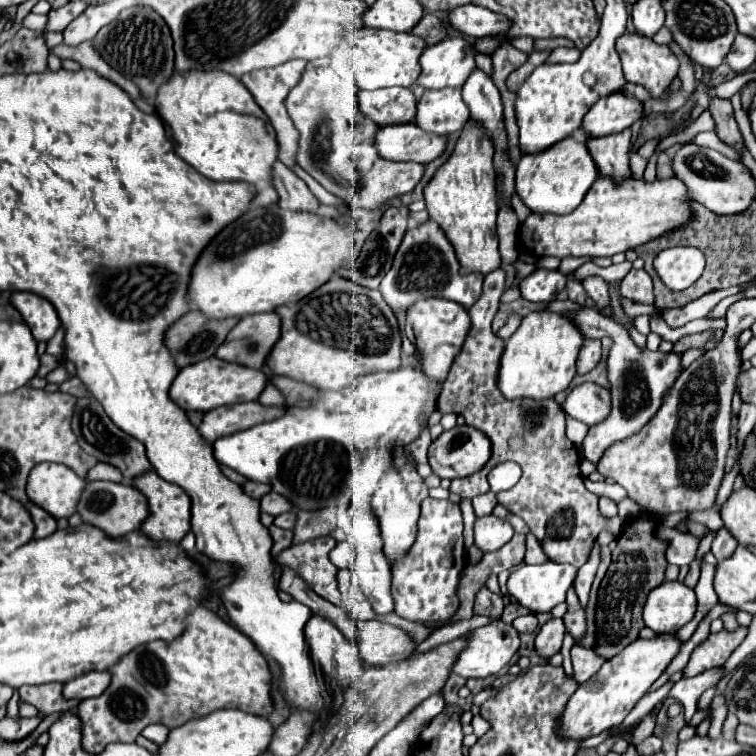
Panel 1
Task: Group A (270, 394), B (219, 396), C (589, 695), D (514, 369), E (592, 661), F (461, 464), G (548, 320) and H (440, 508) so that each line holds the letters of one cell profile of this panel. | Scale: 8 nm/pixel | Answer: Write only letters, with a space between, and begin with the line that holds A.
A
B
C
D G
E
F
H

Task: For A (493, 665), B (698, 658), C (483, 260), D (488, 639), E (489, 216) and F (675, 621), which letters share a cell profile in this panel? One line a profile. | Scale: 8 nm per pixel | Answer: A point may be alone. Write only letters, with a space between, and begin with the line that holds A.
A D
B
C E
F

